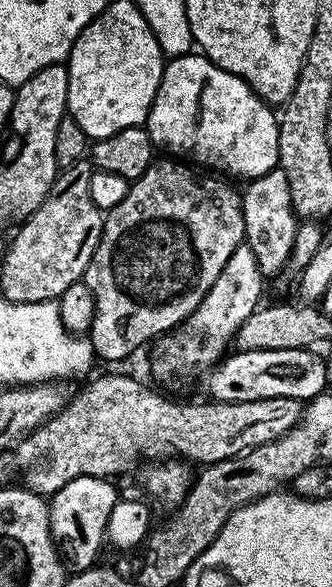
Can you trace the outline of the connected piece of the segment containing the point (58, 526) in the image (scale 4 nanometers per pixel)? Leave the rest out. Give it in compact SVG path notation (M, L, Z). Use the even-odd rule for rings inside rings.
M80 476L54 492L49 500L49 533L59 545L64 563L70 569L92 568L98 563L97 551L101 543L106 543L108 519L119 499L119 488L113 484L116 483L104 476Z

